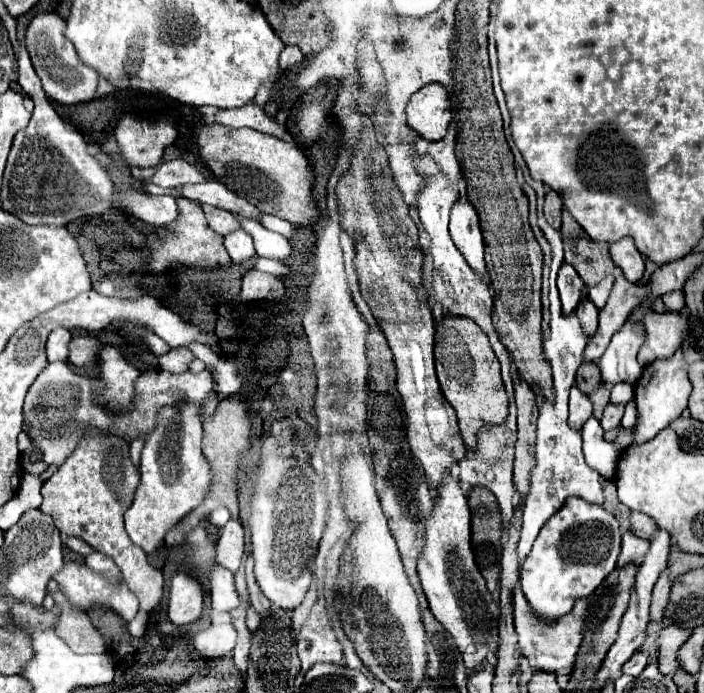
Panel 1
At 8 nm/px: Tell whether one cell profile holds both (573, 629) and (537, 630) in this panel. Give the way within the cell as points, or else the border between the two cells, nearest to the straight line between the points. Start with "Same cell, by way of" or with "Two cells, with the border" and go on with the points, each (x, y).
Same cell, by way of (555, 635)

